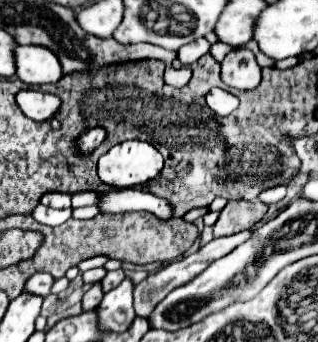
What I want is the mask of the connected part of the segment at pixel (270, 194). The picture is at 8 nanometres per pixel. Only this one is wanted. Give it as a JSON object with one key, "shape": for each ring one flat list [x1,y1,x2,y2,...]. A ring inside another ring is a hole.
{"shape":[[277,186,277,188,271,188,271,190,265,190,259,194,259,200,263,204,275,204,279,200,285,198,285,186]]}

